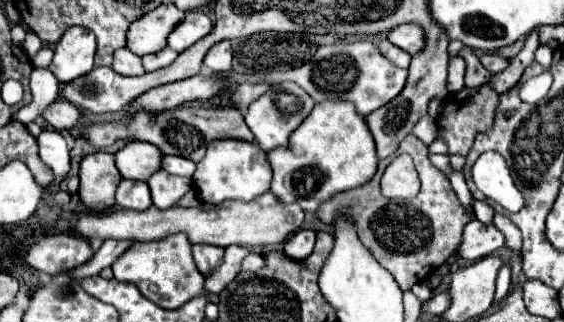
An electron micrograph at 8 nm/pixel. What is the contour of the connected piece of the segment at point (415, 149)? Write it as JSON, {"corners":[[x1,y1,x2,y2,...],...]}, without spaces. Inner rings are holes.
{"corners":[[407,135,395,155,397,156,398,153,399,155,411,153,414,165,417,165,419,169,421,191,415,199,387,199,385,195,381,195,379,179,385,167,393,161,393,157,387,157,379,161,377,173,371,181,351,191,335,195,333,199,329,199,327,203,319,207,317,215,323,223,331,225,337,209,349,209,355,219,361,243,373,253,379,265,385,267,395,277,399,287,407,291,415,283,427,281,429,275,455,253,455,247,459,247,461,231,465,223,471,221,473,217,463,209,463,205,459,207,459,199,449,179,437,167,431,165,429,155,427,155,427,145,421,139,417,139,415,135]]}

